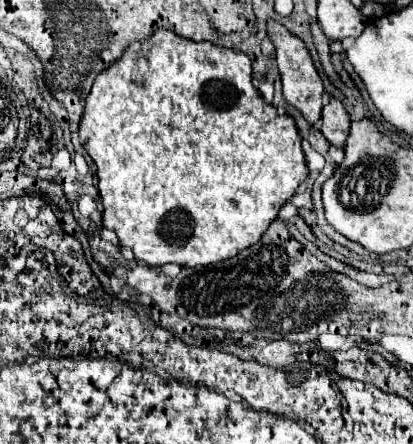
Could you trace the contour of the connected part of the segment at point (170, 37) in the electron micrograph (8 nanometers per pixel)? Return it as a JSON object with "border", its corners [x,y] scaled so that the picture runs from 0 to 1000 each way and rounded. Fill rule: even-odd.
{"border":[[[380,68],[351,95],[322,95],[264,158],[235,171],[220,198],[220,212],[211,216],[211,239],[196,270],[191,311],[211,347],[235,369],[240,441],[254,464],[249,509],[283,523],[293,559],[317,559],[332,586],[351,595],[370,595],[370,599],[395,599],[404,590],[424,590],[438,599],[487,599],[487,595],[516,595],[516,590],[574,577],[574,568],[632,541],[632,532],[642,527],[642,514],[651,514],[651,505],[671,491],[685,459],[714,437],[724,414],[748,392],[738,374],[738,347],[729,338],[729,306],[719,297],[714,270],[700,257],[680,261],[666,239],[646,234],[637,216],[627,216],[627,203],[608,185],[603,126],[588,122],[584,113],[550,113],[506,95],[467,95],[409,68]]]}

